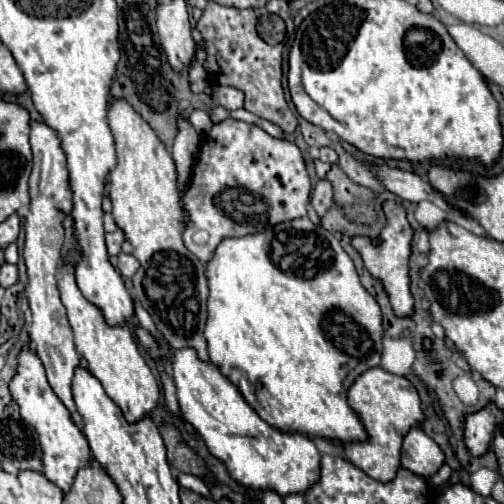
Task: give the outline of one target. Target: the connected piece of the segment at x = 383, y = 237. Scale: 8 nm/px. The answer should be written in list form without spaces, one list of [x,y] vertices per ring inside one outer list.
[[[386,199],[382,203],[382,211],[384,211],[386,223],[384,223],[384,227],[380,231],[380,243],[374,245],[370,241],[370,237],[356,235],[356,237],[352,237],[352,247],[360,253],[368,273],[374,279],[382,281],[384,291],[386,291],[386,295],[390,299],[394,315],[396,317],[412,317],[414,315],[414,297],[410,293],[410,267],[408,267],[408,259],[412,255],[414,227],[410,225],[410,221],[406,217],[406,209],[402,207],[402,203],[398,203],[394,199]]]

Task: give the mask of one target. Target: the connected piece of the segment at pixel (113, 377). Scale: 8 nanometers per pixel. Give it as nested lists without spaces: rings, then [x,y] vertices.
[[[64,261],[60,267],[60,299],[68,311],[68,321],[74,331],[74,341],[76,341],[76,351],[80,357],[88,363],[88,369],[92,375],[96,375],[108,393],[108,397],[122,409],[124,417],[134,423],[146,415],[152,415],[156,401],[160,397],[160,387],[158,379],[146,365],[144,357],[138,351],[138,345],[132,335],[132,327],[128,323],[124,325],[108,325],[102,311],[84,299],[76,285],[76,263],[74,261]]]

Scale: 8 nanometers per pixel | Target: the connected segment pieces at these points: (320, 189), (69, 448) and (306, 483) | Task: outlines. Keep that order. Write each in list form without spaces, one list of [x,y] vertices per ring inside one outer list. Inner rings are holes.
[[[320,179],[320,181],[316,183],[312,195],[310,195],[310,201],[312,201],[316,213],[322,217],[322,215],[324,215],[324,213],[334,205],[334,191],[332,191],[330,181]]]
[[[26,345],[26,347],[20,349],[20,353],[18,353],[18,369],[16,369],[16,375],[10,379],[8,387],[10,387],[12,399],[20,407],[22,419],[28,425],[32,425],[36,429],[36,433],[38,433],[38,441],[40,441],[40,447],[42,447],[42,465],[44,465],[42,473],[46,475],[48,481],[52,481],[64,493],[68,493],[72,483],[74,483],[76,473],[82,467],[90,465],[94,459],[92,459],[88,441],[84,439],[84,433],[72,421],[70,411],[64,407],[64,403],[52,391],[52,387],[50,387],[50,383],[46,379],[44,365],[42,365],[40,357],[36,355],[34,347]]]
[[[176,349],[172,355],[172,379],[180,409],[190,421],[210,453],[218,457],[228,473],[244,487],[260,491],[274,489],[278,495],[304,493],[320,475],[320,453],[308,435],[280,431],[266,421],[246,403],[238,387],[220,373],[212,361],[202,361],[196,349]]]

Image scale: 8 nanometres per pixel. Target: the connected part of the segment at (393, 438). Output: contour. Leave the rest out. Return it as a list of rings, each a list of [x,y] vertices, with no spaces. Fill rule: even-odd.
[[[372,367],[364,371],[350,387],[348,387],[348,405],[360,417],[366,429],[366,441],[342,443],[334,441],[344,449],[348,461],[360,467],[366,475],[378,481],[392,481],[396,471],[400,469],[400,447],[402,439],[410,427],[424,421],[420,409],[420,397],[414,385],[400,375],[392,375],[380,367]]]

